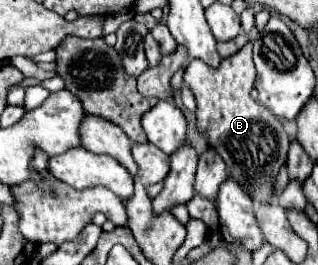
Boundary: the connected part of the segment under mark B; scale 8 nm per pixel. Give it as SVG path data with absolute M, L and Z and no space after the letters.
M245 45L235 57L223 59L219 69L211 69L209 65L203 65L203 61L191 61L185 69L183 81L193 91L197 101L197 129L207 137L209 147L221 155L231 179L237 181L253 201L259 205L269 205L275 197L277 173L287 163L291 139L283 127L283 121L251 99L251 89L255 83L251 47L253 45Z

